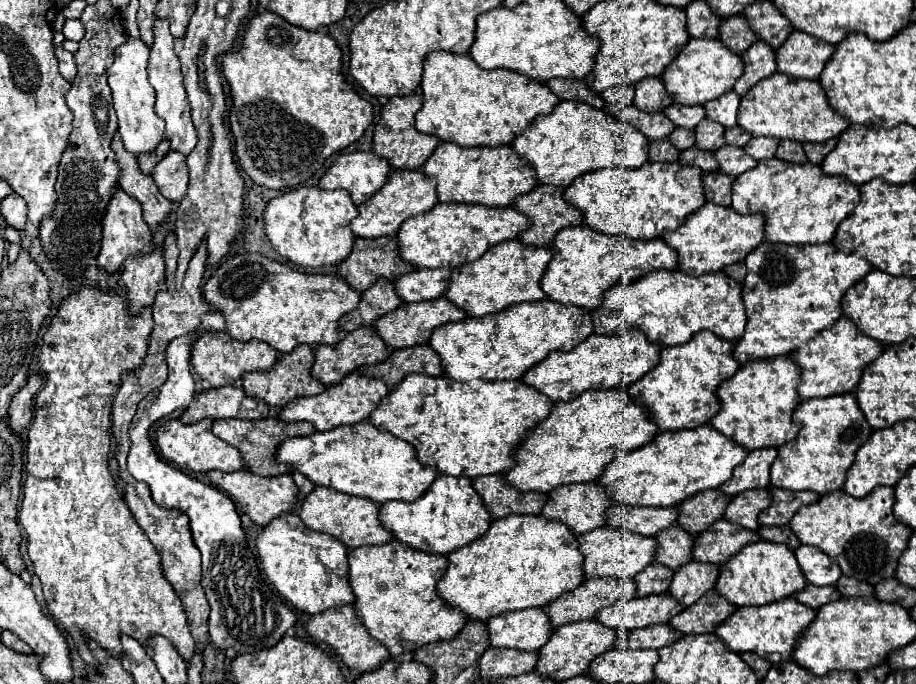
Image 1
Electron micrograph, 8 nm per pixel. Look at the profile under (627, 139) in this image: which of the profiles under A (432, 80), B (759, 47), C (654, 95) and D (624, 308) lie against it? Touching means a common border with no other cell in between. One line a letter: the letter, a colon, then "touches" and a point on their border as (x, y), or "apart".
A: touches (533, 120)
B: apart
C: apart
D: apart

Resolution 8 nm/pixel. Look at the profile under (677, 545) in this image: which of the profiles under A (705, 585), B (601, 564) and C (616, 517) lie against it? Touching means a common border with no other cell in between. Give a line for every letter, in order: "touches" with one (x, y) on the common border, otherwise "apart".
A: touches (683, 565)
B: touches (657, 548)
C: touches (665, 528)

